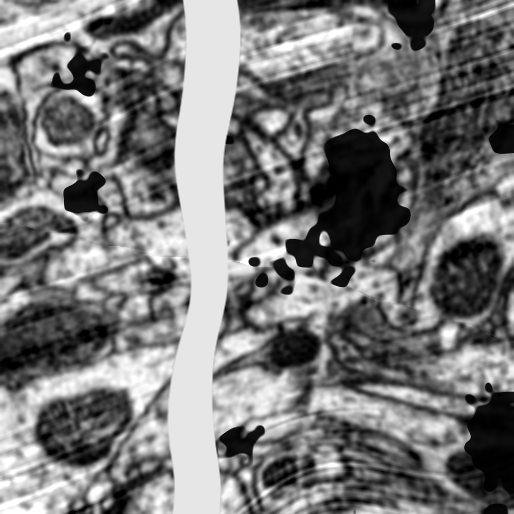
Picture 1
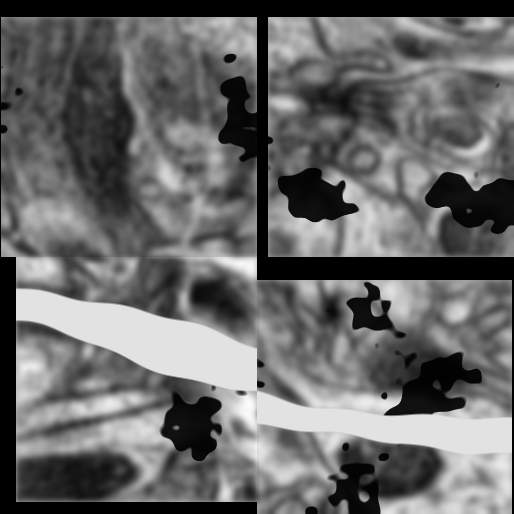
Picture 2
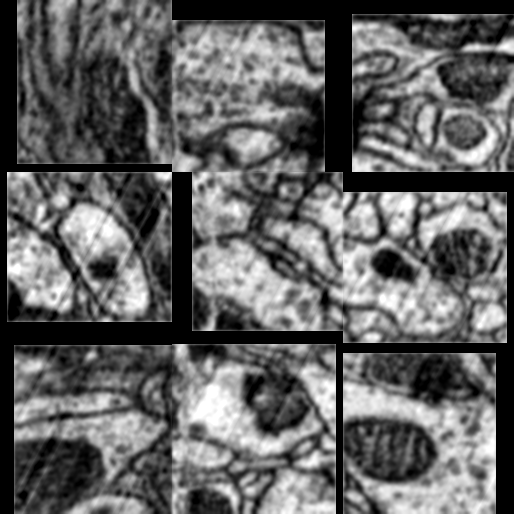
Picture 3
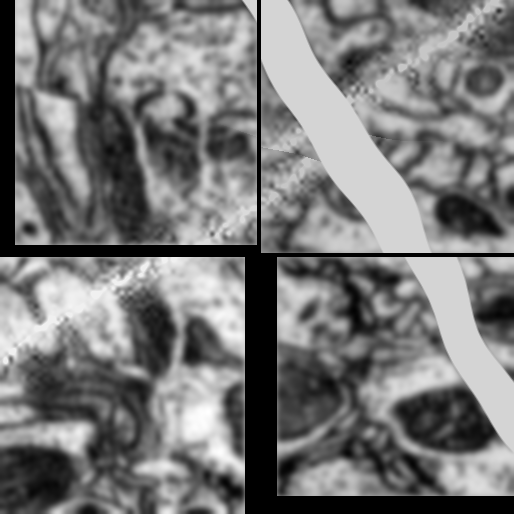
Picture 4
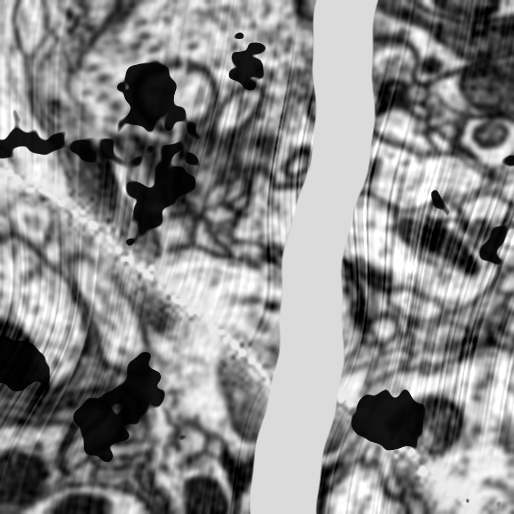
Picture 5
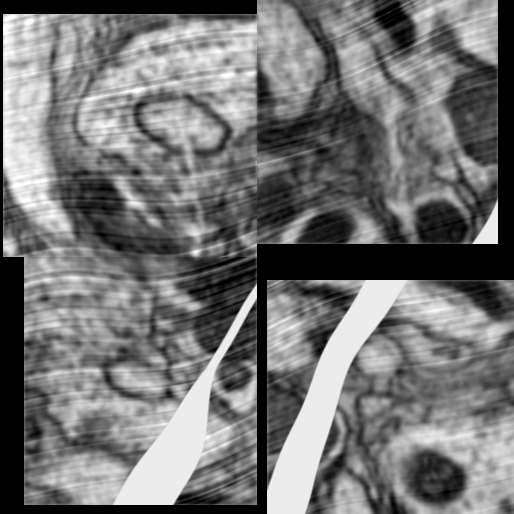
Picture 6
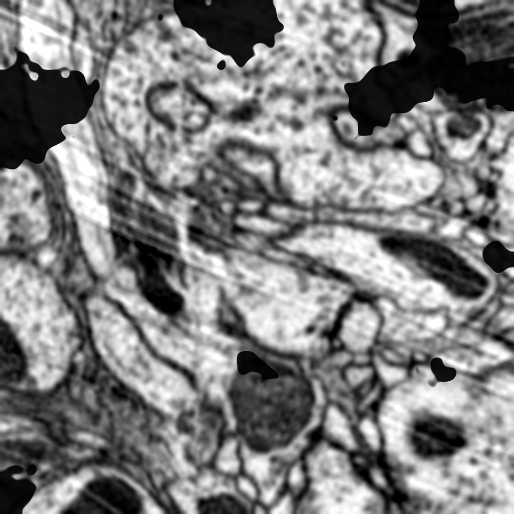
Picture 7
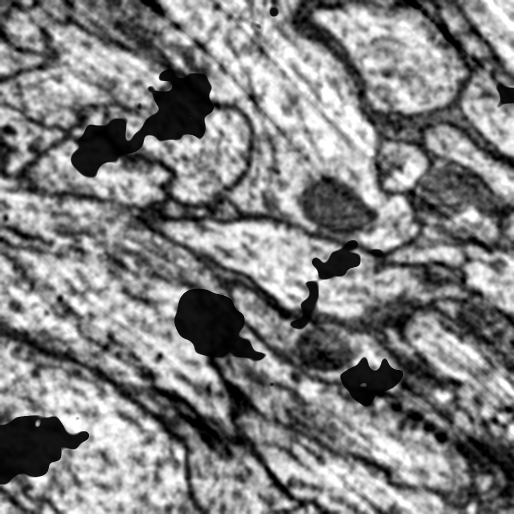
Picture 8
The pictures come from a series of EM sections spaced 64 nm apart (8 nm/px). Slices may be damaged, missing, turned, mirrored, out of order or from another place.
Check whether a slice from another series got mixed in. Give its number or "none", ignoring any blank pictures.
8

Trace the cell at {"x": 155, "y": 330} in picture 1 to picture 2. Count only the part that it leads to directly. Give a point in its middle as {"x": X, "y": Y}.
{"x": 319, "y": 368}

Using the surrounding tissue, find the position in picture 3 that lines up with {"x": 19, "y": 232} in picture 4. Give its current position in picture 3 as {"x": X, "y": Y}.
{"x": 13, "y": 193}

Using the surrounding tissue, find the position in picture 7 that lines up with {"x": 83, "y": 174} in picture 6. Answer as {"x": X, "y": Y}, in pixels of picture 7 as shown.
{"x": 117, "y": 167}

